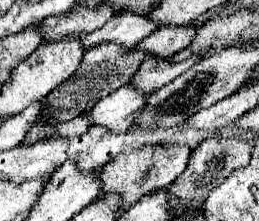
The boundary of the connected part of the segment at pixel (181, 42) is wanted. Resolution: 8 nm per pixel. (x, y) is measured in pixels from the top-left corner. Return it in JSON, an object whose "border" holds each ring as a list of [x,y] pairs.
{"border":[[[165,25],[155,33],[151,33],[151,37],[145,37],[137,47],[149,51],[151,55],[169,57],[189,47],[197,35],[197,29],[199,29],[197,25],[177,25],[177,27]]]}

